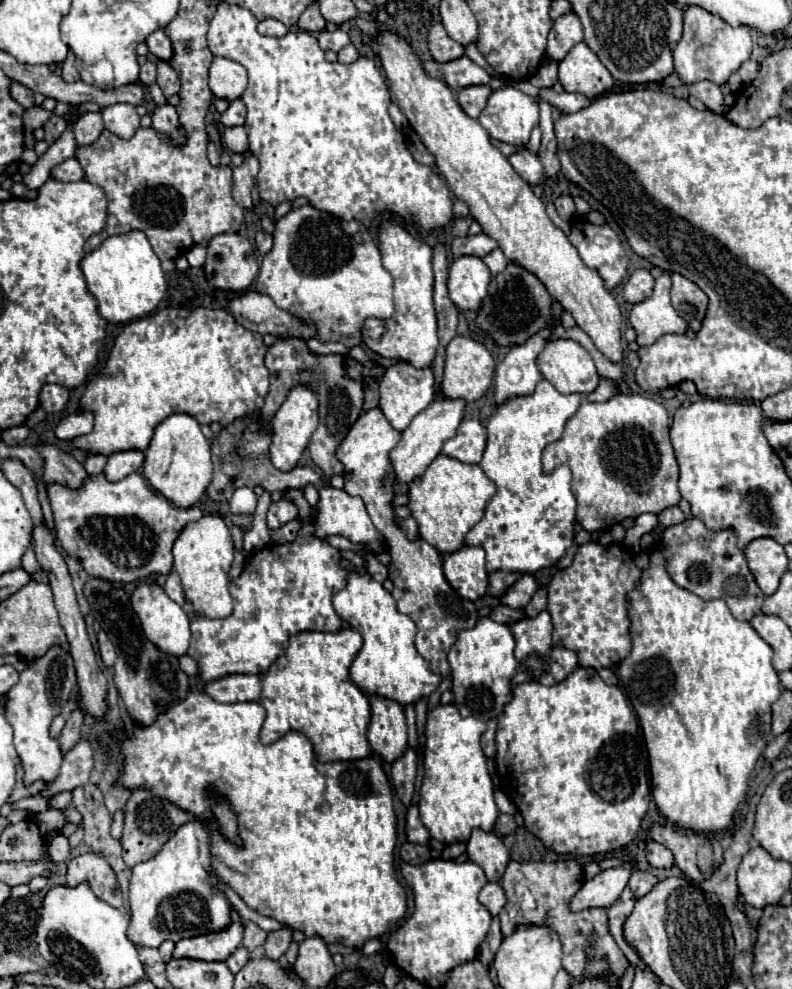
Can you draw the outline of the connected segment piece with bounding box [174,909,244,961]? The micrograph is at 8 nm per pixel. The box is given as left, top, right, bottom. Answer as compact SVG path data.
M232 909L230 917L232 917L230 927L222 931L180 939L176 943L174 957L176 959L188 957L188 959L200 959L200 961L226 961L240 947L242 931L244 931L244 925L236 909Z

